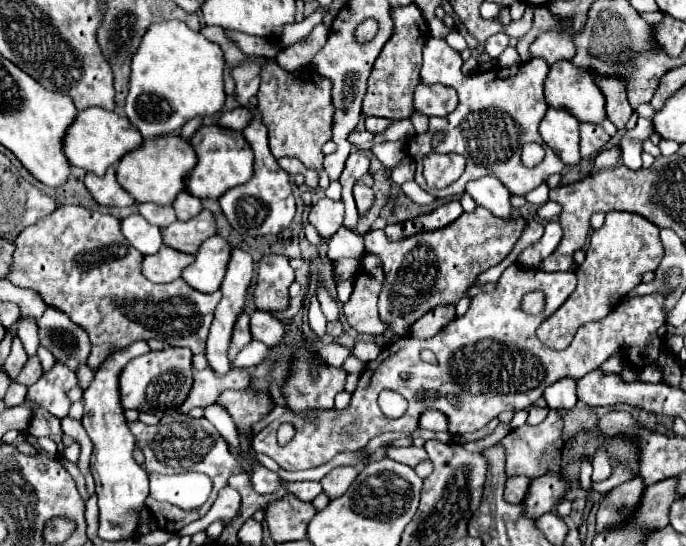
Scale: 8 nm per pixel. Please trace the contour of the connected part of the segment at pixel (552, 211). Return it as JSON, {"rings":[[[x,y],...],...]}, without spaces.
{"rings":[[[549,200],[547,203],[545,203],[538,209],[537,214],[542,219],[550,220],[554,216],[559,216],[560,212],[561,206],[559,204],[556,204],[556,202]]]}

